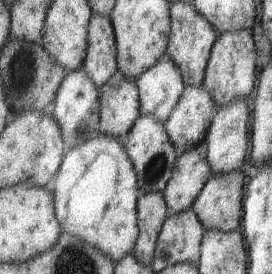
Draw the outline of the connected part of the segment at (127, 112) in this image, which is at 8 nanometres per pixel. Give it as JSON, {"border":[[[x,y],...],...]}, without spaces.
{"border":[[[116,71],[108,83],[100,87],[101,121],[99,131],[123,138],[141,117],[139,85],[124,71]]]}

